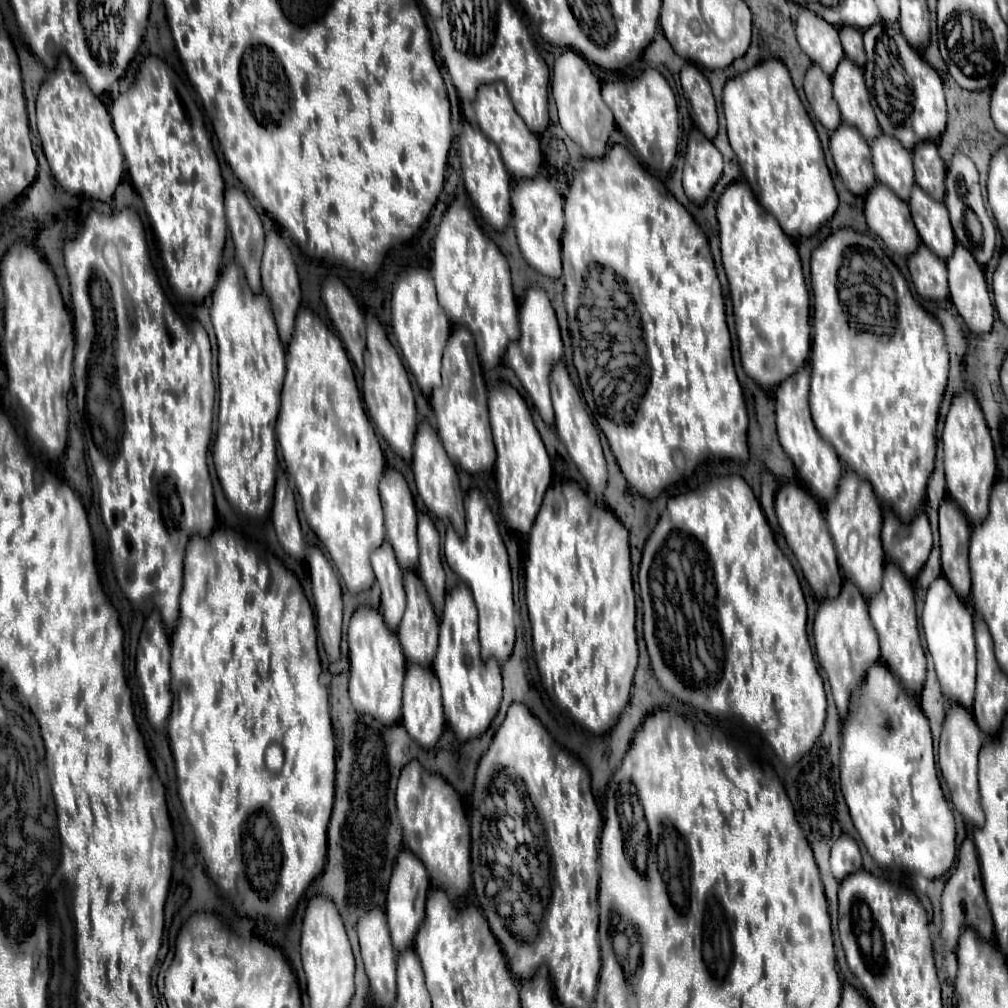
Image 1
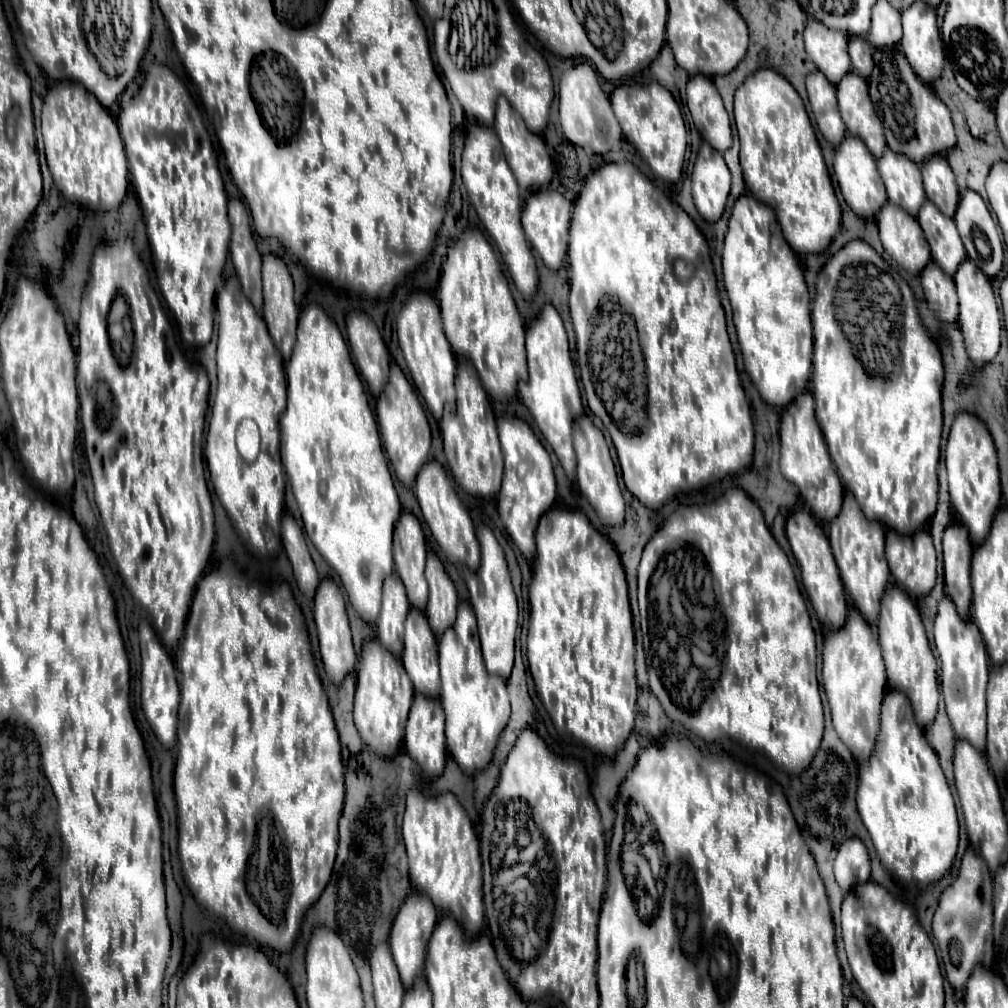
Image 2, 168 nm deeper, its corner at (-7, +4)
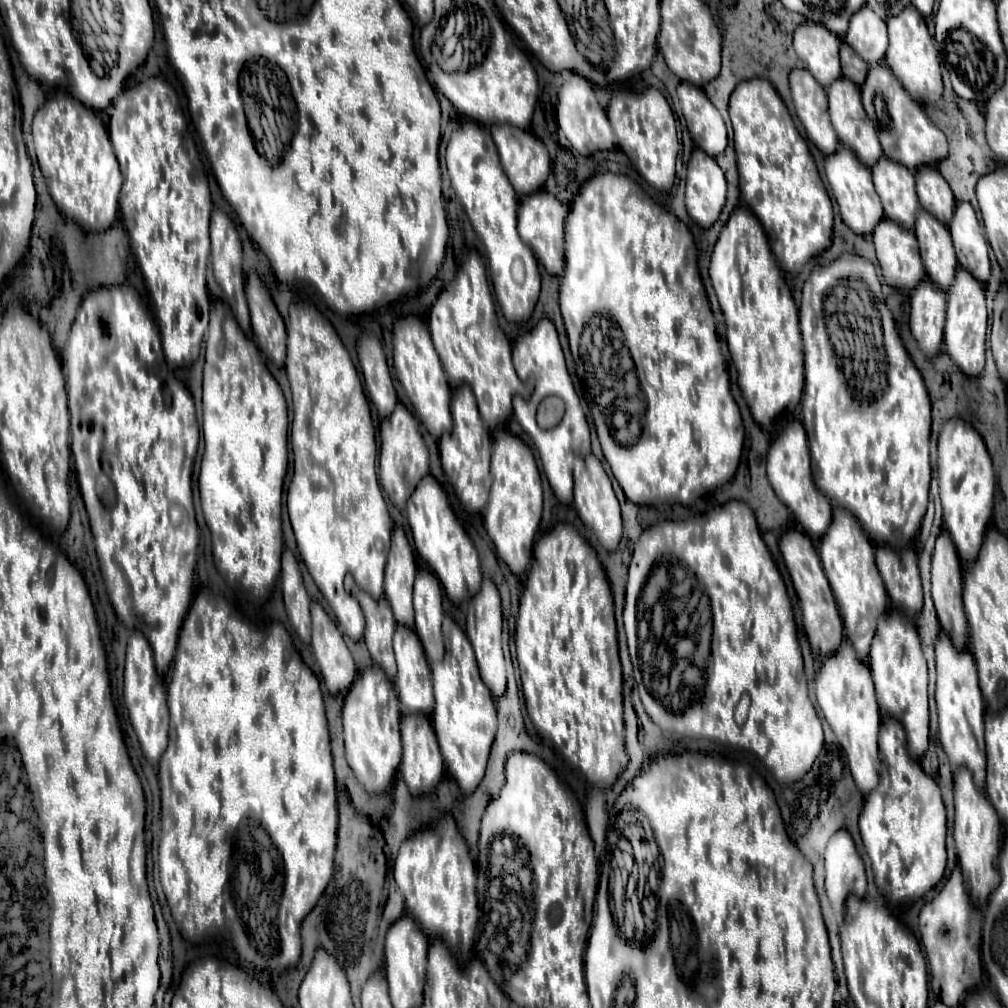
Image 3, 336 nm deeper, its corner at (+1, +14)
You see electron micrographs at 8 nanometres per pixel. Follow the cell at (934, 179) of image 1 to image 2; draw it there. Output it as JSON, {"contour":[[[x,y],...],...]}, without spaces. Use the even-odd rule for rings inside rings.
{"contour":[[[934,155],[934,159],[926,159],[922,163],[922,177],[926,197],[946,215],[952,217],[958,207],[958,185],[954,181],[954,173],[944,157]]]}

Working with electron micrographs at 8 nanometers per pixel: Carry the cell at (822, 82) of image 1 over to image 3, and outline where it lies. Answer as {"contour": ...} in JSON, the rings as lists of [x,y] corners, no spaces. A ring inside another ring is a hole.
{"contour":[[[792,69],[790,87],[796,115],[806,127],[810,141],[814,141],[816,147],[826,155],[834,153],[840,141],[834,133],[834,127],[830,125],[830,115],[826,113],[824,87],[814,81],[814,75],[808,69]]]}

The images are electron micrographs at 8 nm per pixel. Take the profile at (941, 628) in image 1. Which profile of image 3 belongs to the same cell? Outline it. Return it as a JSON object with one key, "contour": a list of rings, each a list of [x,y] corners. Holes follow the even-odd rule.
{"contour":[[[940,629],[936,645],[936,705],[938,705],[938,737],[950,759],[952,769],[966,765],[974,773],[974,781],[984,789],[986,751],[984,751],[984,697],[978,689],[978,673],[974,655],[968,649],[958,649],[952,637]]]}

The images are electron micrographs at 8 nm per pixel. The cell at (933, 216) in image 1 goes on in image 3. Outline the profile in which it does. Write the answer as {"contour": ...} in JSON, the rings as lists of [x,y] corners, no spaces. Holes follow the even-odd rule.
{"contour":[[[926,209],[918,211],[918,221],[914,223],[914,233],[920,243],[920,255],[928,277],[942,289],[948,289],[954,273],[958,269],[952,237],[946,225],[942,225]]]}

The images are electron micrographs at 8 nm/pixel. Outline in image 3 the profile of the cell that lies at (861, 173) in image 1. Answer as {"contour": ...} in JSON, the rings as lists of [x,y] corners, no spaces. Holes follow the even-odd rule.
{"contour":[[[840,143],[836,153],[826,157],[826,177],[840,205],[844,223],[854,233],[860,233],[860,235],[872,233],[872,229],[876,227],[876,223],[882,219],[884,213],[882,213],[882,203],[878,201],[874,183],[870,181],[870,169],[866,169],[866,165],[862,165],[862,161],[858,161],[858,157],[854,157],[854,153],[850,153],[850,149],[846,149],[846,145]]]}

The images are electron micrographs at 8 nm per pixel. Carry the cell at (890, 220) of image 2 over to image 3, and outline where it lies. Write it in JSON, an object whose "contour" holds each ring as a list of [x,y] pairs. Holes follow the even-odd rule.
{"contour":[[[882,217],[872,235],[884,279],[896,289],[914,289],[926,275],[914,233],[906,233]]]}

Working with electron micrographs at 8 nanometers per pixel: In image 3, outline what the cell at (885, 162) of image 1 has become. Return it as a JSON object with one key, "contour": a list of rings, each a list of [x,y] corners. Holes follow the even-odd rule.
{"contour":[[[882,157],[872,169],[872,177],[884,205],[884,215],[902,227],[912,229],[916,211],[920,209],[914,173],[904,165]]]}

